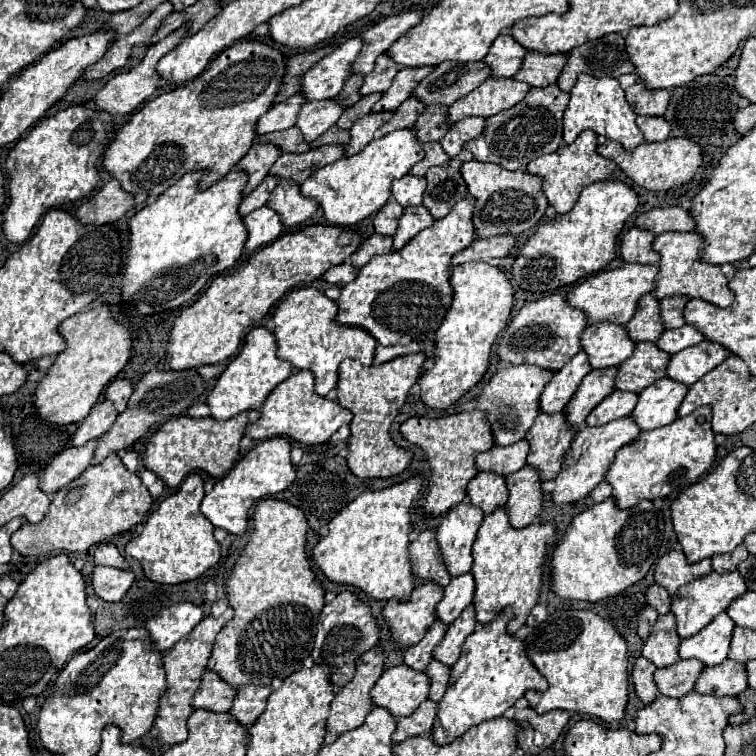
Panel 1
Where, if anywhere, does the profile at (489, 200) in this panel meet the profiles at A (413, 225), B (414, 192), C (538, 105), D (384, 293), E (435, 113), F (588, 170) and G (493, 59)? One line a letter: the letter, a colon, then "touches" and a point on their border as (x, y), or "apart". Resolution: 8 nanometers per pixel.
A: apart
B: apart
C: touches (499, 165)
D: touches (472, 216)
E: apart
F: touches (541, 185)
G: apart

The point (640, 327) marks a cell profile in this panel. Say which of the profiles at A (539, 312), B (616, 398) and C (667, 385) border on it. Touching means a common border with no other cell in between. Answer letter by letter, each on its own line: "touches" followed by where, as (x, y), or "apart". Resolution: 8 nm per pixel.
A: apart
B: apart
C: apart

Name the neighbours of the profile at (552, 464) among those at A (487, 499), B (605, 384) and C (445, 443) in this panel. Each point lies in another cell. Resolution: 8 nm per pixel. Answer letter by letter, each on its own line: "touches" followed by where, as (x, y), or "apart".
A: apart
B: touches (568, 422)
C: apart

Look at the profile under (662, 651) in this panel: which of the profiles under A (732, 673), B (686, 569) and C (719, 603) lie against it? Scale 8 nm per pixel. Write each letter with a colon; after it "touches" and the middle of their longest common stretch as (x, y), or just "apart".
A: apart
B: apart
C: touches (675, 625)

